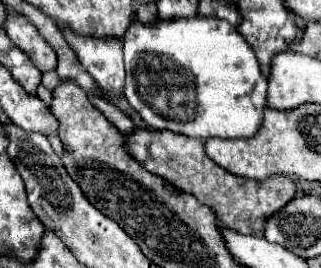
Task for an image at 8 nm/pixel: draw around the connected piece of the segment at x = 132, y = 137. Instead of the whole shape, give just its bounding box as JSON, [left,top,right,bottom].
[125,127,295,237]

